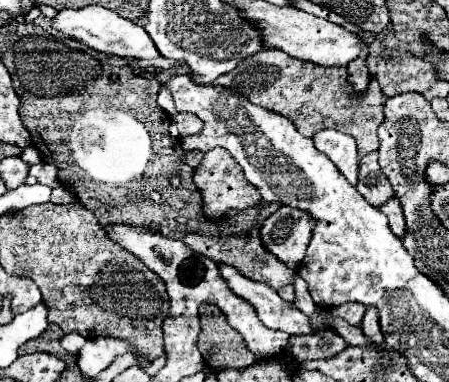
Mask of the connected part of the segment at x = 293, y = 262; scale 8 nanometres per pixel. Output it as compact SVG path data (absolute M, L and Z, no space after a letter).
M283 205L263 223L261 239L275 257L287 267L297 269L311 241L313 225L309 213Z

